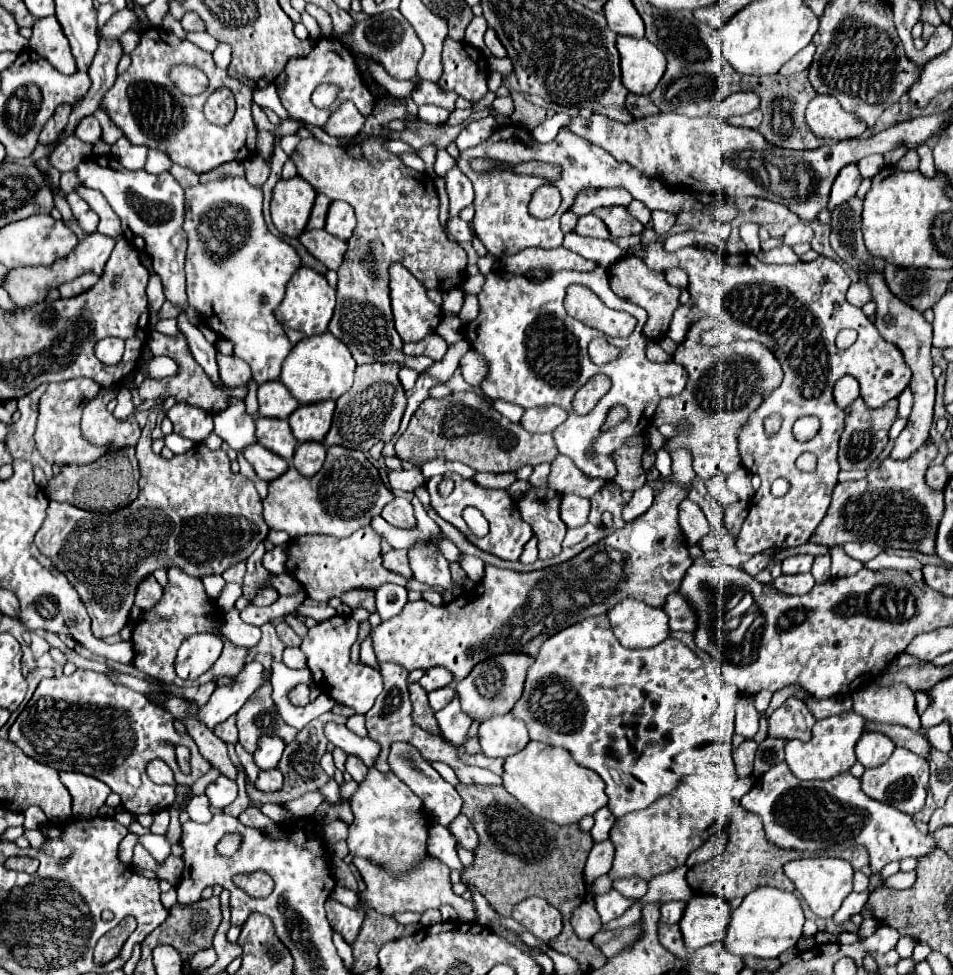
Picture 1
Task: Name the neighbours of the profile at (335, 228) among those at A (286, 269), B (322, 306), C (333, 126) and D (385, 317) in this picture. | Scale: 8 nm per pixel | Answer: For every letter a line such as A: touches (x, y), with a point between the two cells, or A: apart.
A: apart
B: apart
C: apart
D: touches (354, 214)

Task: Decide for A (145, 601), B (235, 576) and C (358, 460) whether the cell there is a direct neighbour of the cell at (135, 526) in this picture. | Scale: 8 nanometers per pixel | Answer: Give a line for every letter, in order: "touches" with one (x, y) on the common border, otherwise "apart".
A: touches (137, 588)
B: touches (231, 566)
C: touches (262, 515)

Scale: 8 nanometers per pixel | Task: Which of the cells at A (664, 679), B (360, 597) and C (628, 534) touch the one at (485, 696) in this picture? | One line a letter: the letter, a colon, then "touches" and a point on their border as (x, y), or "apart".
A: touches (523, 685)
B: apart
C: touches (492, 656)

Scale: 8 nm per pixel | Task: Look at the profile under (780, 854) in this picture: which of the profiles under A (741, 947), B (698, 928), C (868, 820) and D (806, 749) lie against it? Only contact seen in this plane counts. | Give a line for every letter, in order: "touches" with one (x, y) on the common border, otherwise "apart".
A: touches (768, 885)
B: touches (714, 895)
C: touches (765, 835)
D: apart

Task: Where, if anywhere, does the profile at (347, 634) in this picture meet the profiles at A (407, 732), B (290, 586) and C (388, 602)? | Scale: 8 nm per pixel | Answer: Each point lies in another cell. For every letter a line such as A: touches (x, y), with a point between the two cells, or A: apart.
A: touches (380, 692)
B: apart
C: apart

